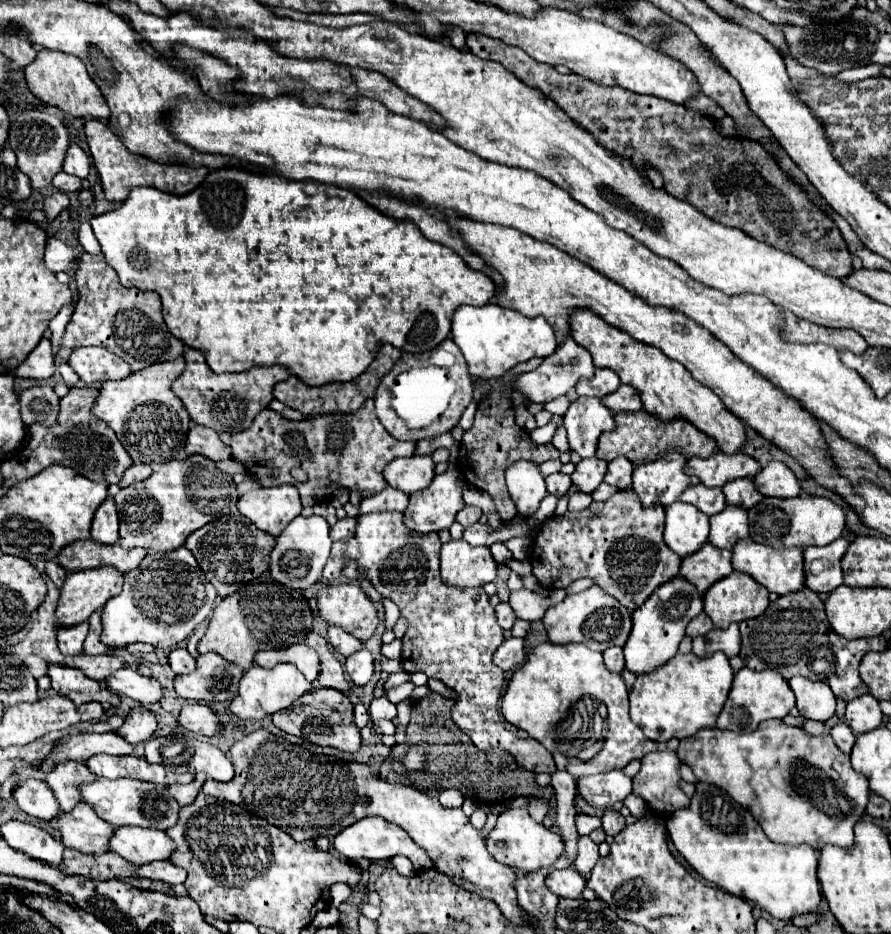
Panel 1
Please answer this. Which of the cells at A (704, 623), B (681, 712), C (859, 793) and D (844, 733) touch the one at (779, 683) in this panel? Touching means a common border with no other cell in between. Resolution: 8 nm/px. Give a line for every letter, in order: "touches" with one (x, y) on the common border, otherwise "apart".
A: apart
B: touches (725, 700)
C: touches (750, 731)
D: apart

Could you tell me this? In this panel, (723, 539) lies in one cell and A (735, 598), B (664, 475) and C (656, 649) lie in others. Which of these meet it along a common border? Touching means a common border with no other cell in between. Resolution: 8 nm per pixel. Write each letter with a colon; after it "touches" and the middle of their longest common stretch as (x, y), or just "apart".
A: apart
B: apart
C: apart

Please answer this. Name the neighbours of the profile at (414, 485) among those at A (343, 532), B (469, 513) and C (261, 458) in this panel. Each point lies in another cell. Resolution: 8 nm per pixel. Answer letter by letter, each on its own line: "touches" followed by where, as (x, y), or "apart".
A: apart
B: apart
C: touches (390, 461)

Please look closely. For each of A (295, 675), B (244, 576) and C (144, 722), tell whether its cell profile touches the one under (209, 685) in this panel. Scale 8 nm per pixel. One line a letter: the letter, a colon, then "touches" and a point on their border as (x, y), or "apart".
A: touches (238, 687)
B: apart
C: apart

